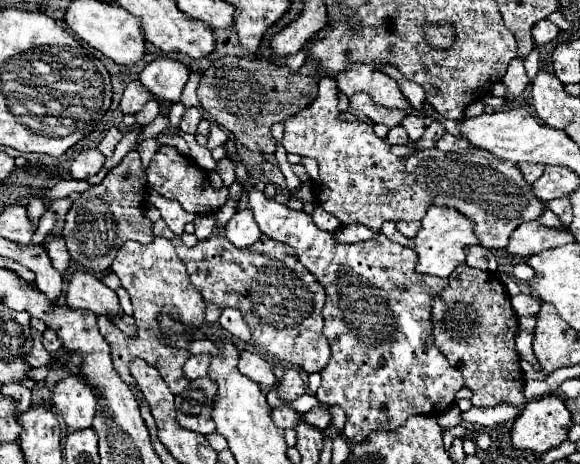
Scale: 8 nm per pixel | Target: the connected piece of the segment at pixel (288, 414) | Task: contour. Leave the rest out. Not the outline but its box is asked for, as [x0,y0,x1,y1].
[272,405,300,429]

